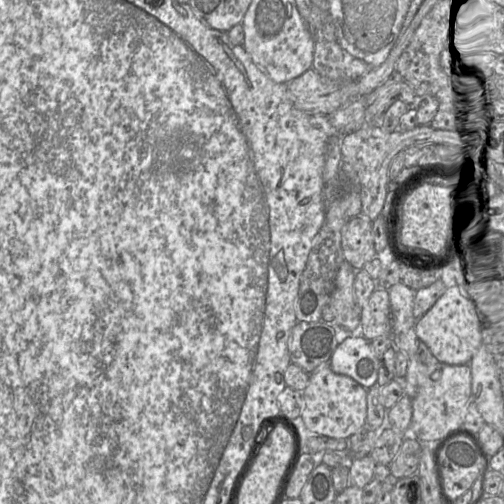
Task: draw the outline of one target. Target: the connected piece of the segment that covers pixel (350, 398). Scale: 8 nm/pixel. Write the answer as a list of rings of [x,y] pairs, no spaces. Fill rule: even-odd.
[[[329,362],[309,373],[308,386],[302,392],[303,409],[299,421],[304,428],[321,436],[344,439],[366,425],[368,389],[352,378],[332,371]]]

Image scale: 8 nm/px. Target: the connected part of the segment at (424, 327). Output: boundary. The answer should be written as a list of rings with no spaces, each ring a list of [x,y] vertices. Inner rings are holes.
[[[453,285],[417,320],[415,332],[438,361],[468,365],[485,341],[484,315],[479,302],[467,289]]]

